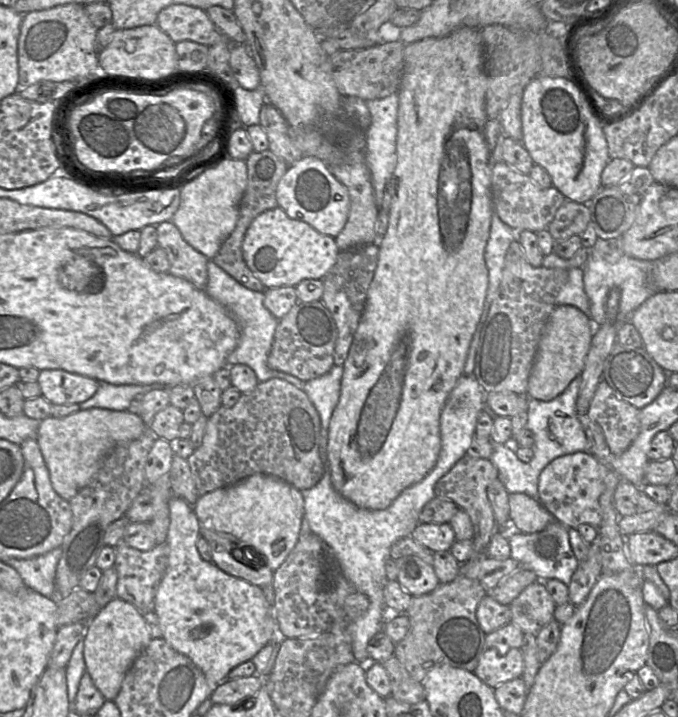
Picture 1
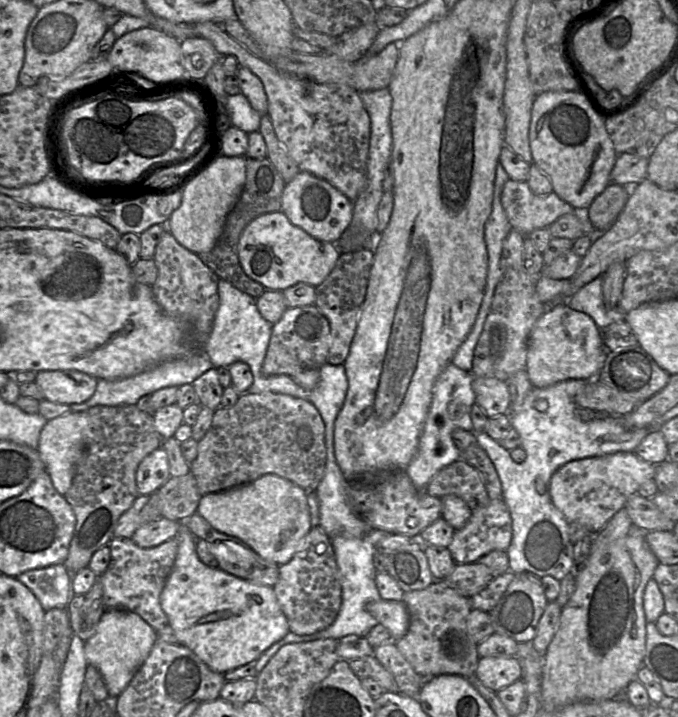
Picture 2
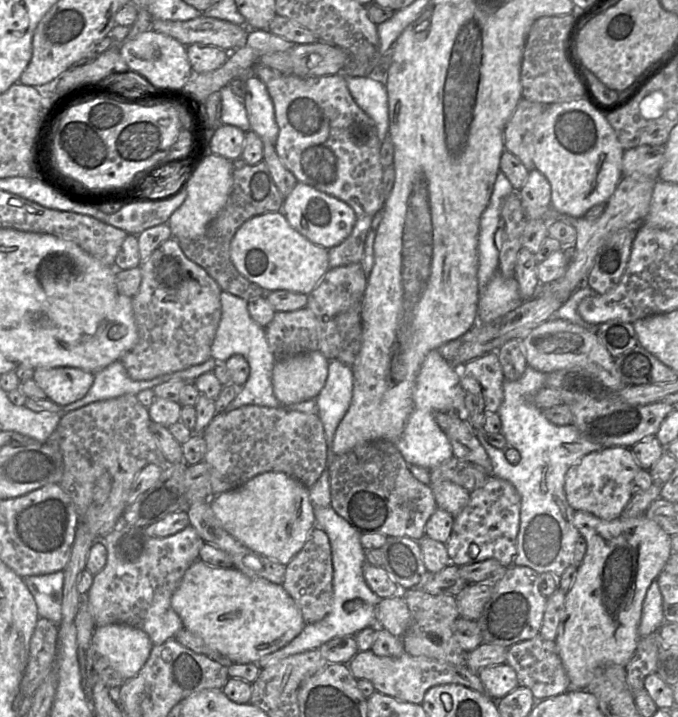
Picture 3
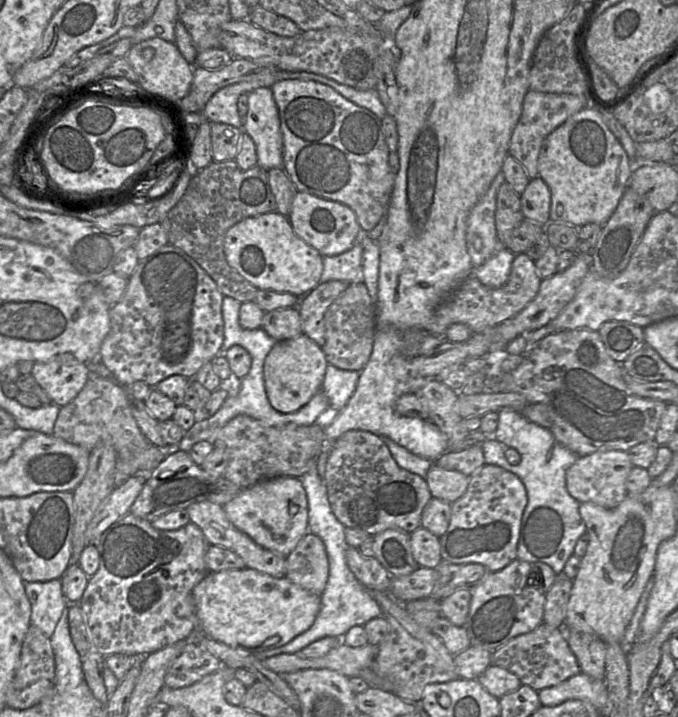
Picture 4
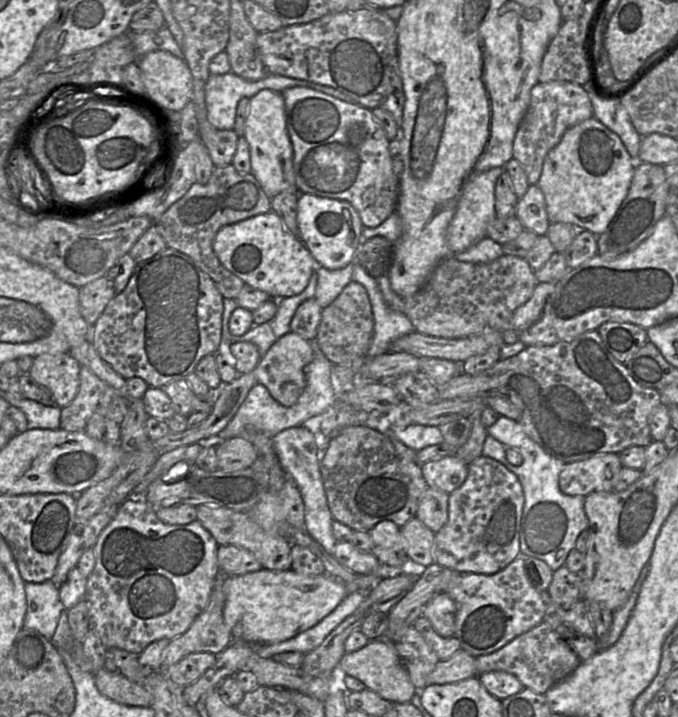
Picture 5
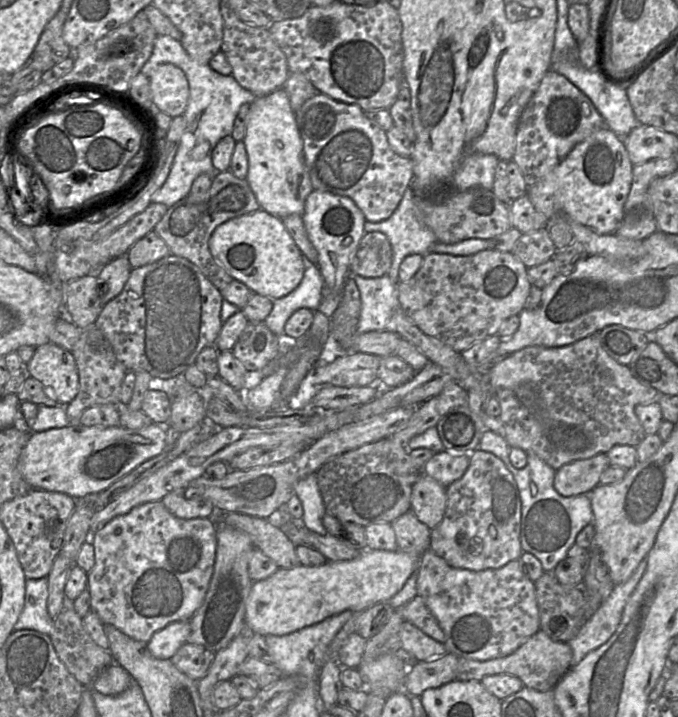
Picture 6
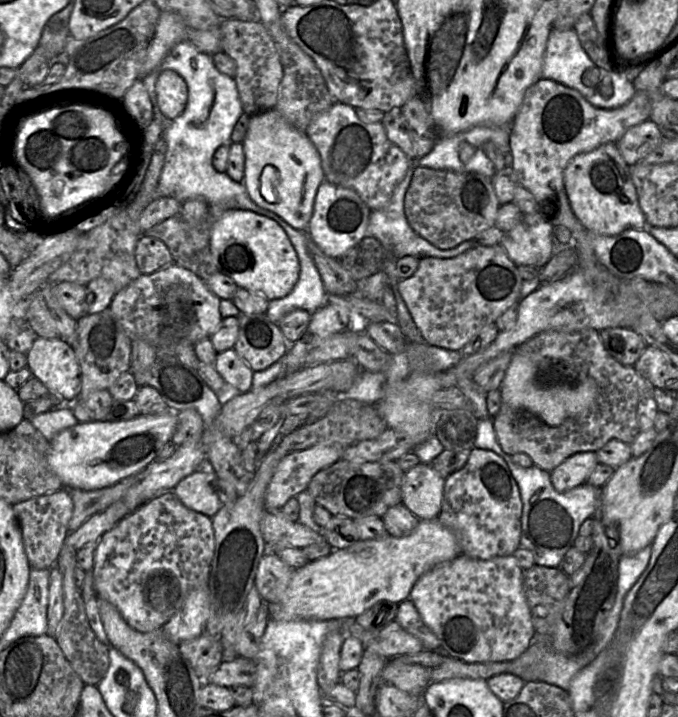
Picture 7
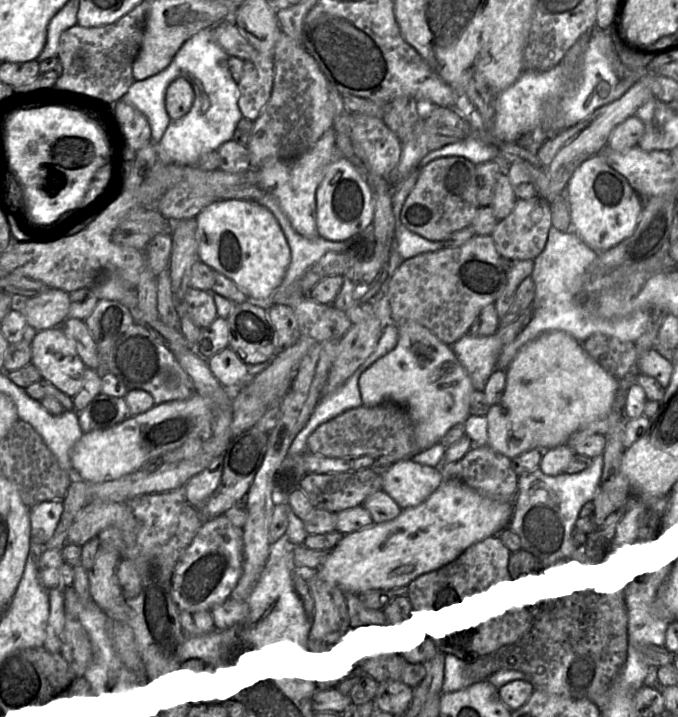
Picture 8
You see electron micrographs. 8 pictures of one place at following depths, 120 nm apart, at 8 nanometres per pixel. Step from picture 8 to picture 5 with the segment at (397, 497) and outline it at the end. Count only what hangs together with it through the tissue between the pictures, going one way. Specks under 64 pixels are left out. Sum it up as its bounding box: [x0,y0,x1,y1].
[416,487,449,533]

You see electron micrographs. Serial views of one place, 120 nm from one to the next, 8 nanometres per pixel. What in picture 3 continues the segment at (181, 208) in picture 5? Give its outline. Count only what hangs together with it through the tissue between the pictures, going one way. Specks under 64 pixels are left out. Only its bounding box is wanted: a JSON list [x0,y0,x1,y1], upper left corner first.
[176,159,284,301]

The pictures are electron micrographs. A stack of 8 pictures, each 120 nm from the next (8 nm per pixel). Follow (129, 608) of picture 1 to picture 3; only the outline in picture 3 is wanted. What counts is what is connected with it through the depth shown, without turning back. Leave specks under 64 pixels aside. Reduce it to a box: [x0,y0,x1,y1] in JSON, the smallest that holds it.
[92,624,153,680]

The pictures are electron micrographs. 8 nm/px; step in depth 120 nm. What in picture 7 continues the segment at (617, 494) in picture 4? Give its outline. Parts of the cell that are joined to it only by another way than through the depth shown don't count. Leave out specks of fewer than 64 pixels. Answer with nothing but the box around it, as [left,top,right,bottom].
[550,451,598,492]

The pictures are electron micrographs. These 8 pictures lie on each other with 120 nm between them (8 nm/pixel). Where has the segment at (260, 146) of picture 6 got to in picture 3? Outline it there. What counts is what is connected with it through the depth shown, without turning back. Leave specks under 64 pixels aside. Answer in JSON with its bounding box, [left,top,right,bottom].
[244,75,279,144]

